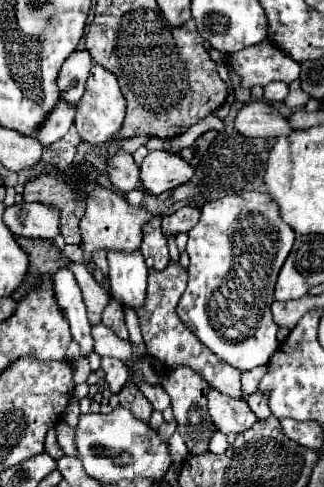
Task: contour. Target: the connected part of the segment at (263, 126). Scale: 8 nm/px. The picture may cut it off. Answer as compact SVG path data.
M250 100L244 104L234 120L234 128L248 138L280 138L296 130L276 108L260 100Z

